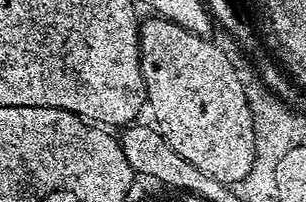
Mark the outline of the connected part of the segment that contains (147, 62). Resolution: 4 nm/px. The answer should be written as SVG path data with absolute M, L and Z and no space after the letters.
M146 17L141 19L138 27L138 59L146 90L144 100L150 108L155 129L164 136L174 152L210 178L220 180L227 186L245 181L255 169L257 159L252 118L240 85L239 71L234 71L229 56L220 47L213 46L209 37L188 32L167 18Z

